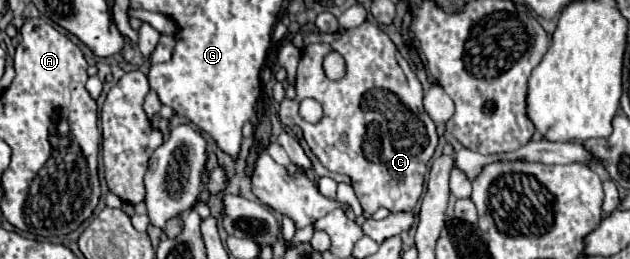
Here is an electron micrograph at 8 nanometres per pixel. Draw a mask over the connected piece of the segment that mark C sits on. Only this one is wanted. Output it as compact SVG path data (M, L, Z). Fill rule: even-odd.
M367 21L361 27L349 29L333 45L311 43L305 47L299 59L297 83L295 83L297 97L281 101L281 109L279 109L281 123L285 127L293 127L293 125L301 127L309 149L315 153L315 157L321 161L323 167L335 173L343 173L351 179L355 195L359 197L361 207L365 211L365 217L371 217L381 207L389 209L391 213L411 211L423 195L423 177L427 171L427 163L433 157L433 151L437 147L435 123L423 109L423 89L417 89L417 93L413 93L409 79L399 67L395 55L397 55L397 47L389 39L389 35L383 33L377 25ZM331 49L339 51L347 63L347 73L339 81L329 81L323 73L323 57ZM305 97L313 97L323 105L323 119L315 125L303 121L297 113L299 101Z

